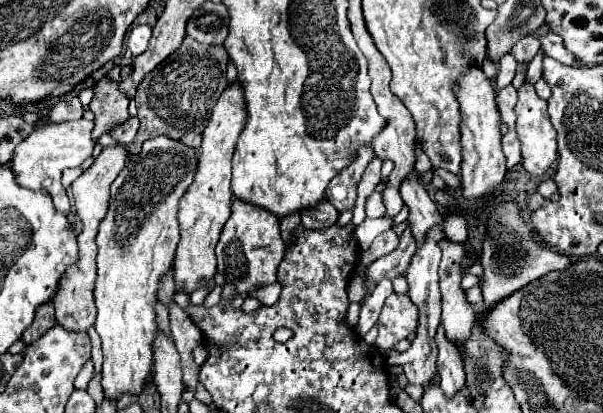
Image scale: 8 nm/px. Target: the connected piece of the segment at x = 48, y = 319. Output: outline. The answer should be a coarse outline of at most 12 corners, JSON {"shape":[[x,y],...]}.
{"shape":[[51,302],[39,306],[31,328],[23,332],[27,346],[55,326]]}

